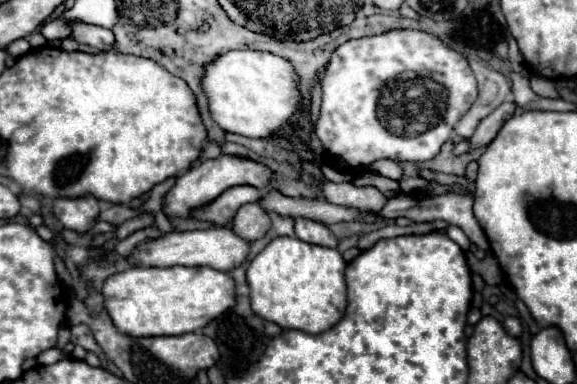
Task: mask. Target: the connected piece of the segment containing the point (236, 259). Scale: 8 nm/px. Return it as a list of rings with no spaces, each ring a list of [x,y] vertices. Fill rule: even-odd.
[[[211,226],[207,230],[193,230],[193,232],[171,232],[153,242],[135,248],[129,260],[137,260],[143,266],[211,266],[215,270],[229,272],[241,266],[249,256],[251,244],[241,240],[231,228]]]

